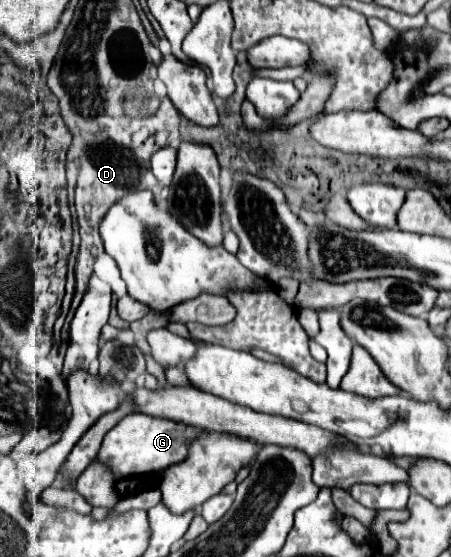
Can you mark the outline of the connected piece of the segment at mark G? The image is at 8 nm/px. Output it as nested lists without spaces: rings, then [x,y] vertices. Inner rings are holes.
[[[128,414],[124,416],[106,436],[98,458],[108,462],[114,476],[131,476],[134,474],[148,474],[166,470],[172,464],[186,460],[188,446],[202,434],[200,428],[174,422],[168,418],[154,418],[148,414]]]

